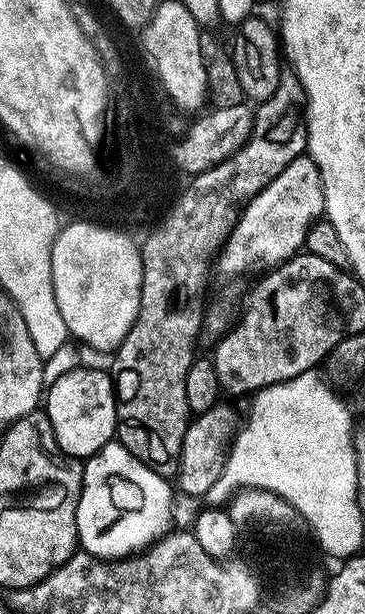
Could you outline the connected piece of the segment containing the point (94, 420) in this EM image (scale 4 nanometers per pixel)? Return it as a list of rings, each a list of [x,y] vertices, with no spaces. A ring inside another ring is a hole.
[[[79,367],[68,371],[68,375],[60,375],[60,379],[49,385],[44,393],[44,410],[55,432],[56,443],[70,458],[91,457],[109,441],[115,440],[117,406],[113,376],[102,369]]]

